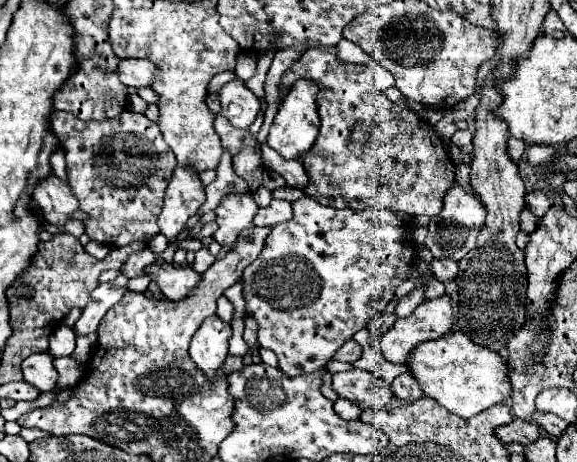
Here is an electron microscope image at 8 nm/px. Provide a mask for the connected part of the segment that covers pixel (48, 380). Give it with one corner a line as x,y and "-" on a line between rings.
45,353
27,357
21,365
21,371
23,371
23,381
33,385
35,389
39,389
41,393
51,391
59,377
53,367
53,357
47,357

